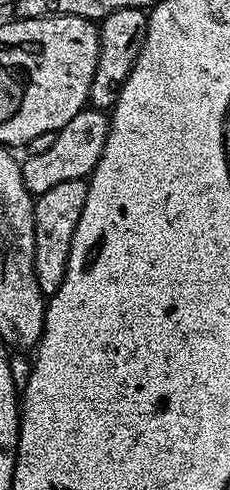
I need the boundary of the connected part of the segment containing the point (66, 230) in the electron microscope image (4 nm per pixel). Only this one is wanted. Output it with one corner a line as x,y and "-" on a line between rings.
82,178
65,180
49,192
35,198
35,251
33,264
37,284
45,296
53,295
65,280
65,268
69,264
69,248
73,244
73,232
77,232
77,220
81,220
81,208
85,208
87,182

